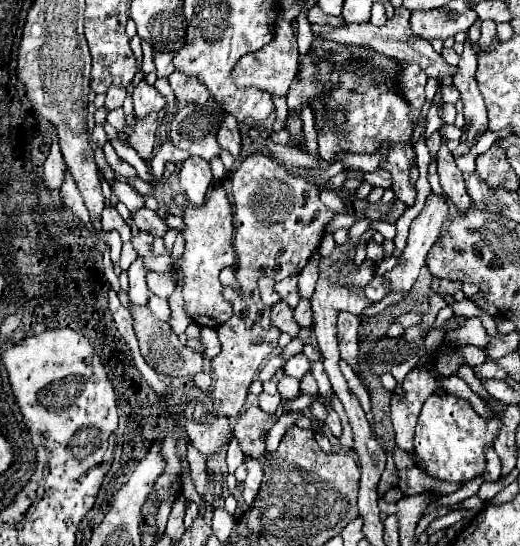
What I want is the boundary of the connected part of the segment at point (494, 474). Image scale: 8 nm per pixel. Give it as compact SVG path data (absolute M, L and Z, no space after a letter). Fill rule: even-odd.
M487 448L487 468L485 468L485 480L499 480L501 476L501 464L493 448Z

